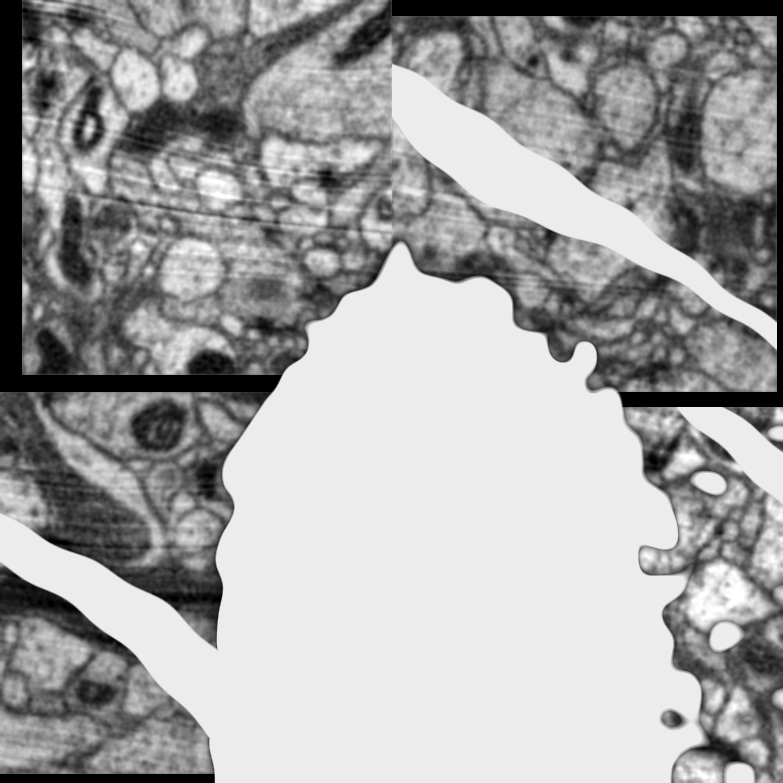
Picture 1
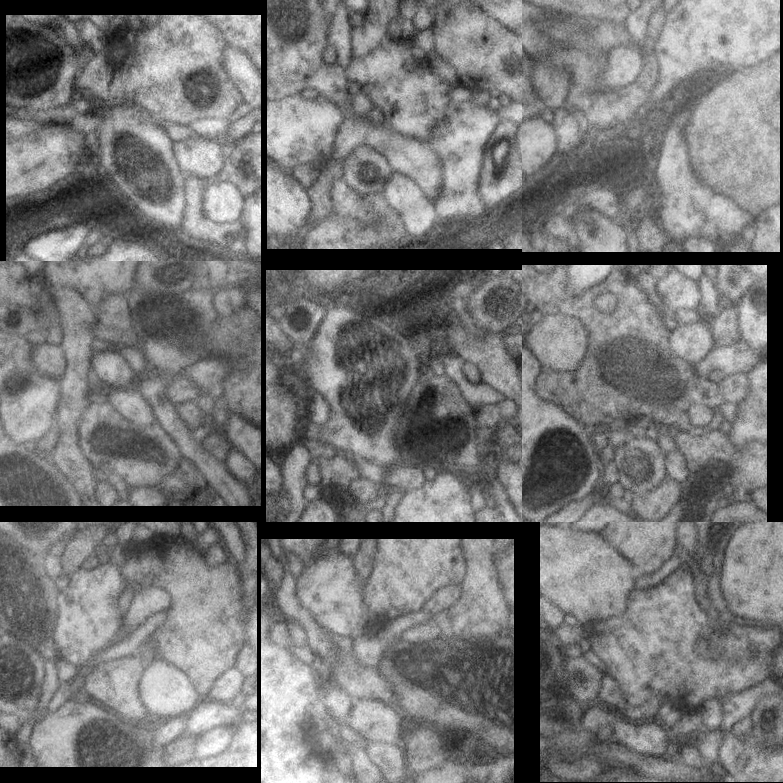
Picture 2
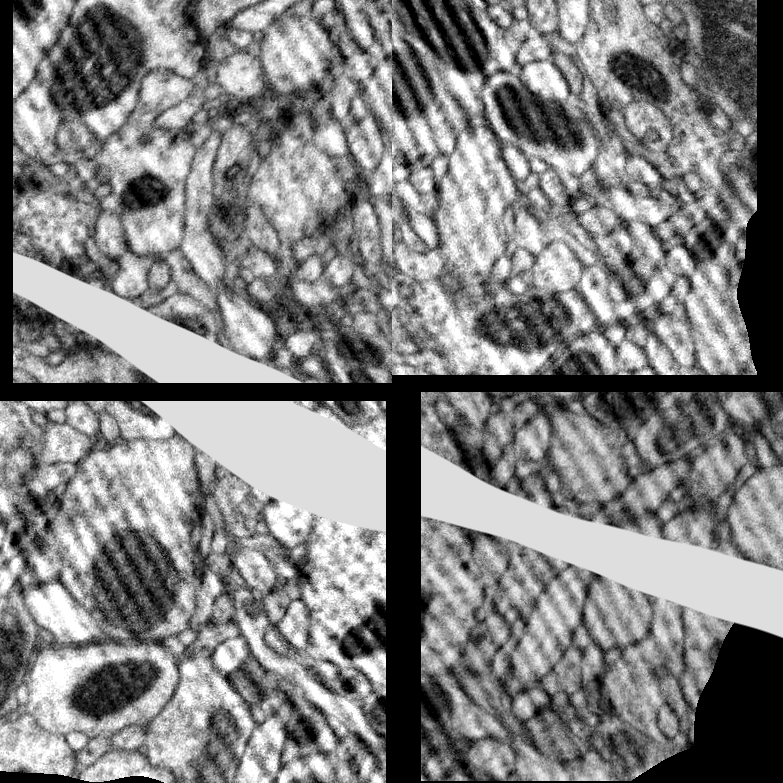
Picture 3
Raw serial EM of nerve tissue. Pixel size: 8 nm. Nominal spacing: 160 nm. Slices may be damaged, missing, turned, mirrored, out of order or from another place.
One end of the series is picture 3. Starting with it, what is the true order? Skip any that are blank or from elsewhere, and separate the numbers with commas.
3, 2, 1

